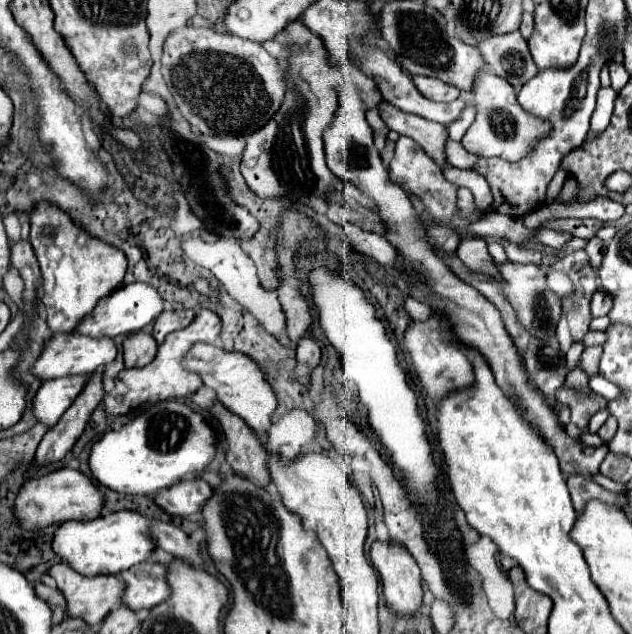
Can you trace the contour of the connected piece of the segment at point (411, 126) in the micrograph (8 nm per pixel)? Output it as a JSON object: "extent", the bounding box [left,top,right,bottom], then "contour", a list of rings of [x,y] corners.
{"extent":[377,101,447,165],"contour":[[[381,101],[377,105],[377,109],[379,109],[379,115],[389,129],[397,131],[399,135],[411,137],[415,143],[419,143],[425,149],[425,153],[437,165],[443,165],[443,161],[445,161],[443,147],[445,147],[445,139],[447,139],[447,127],[445,125],[427,121],[419,115],[403,113],[401,109],[387,105],[387,101]]]}

